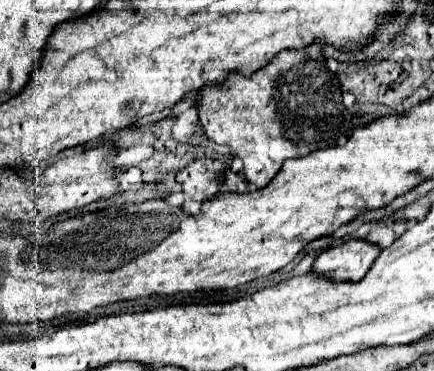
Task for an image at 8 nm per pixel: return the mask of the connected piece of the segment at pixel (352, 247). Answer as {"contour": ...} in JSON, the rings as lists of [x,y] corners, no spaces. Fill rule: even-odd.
{"contour":[[[349,238],[339,246],[323,250],[317,256],[313,270],[327,274],[333,280],[359,282],[369,272],[369,266],[373,266],[377,260],[377,254],[381,254],[379,246],[361,238]]]}

